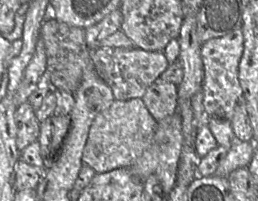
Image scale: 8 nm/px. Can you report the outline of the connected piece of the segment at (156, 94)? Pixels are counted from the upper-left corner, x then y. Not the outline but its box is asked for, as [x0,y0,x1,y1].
[142,77,178,123]

